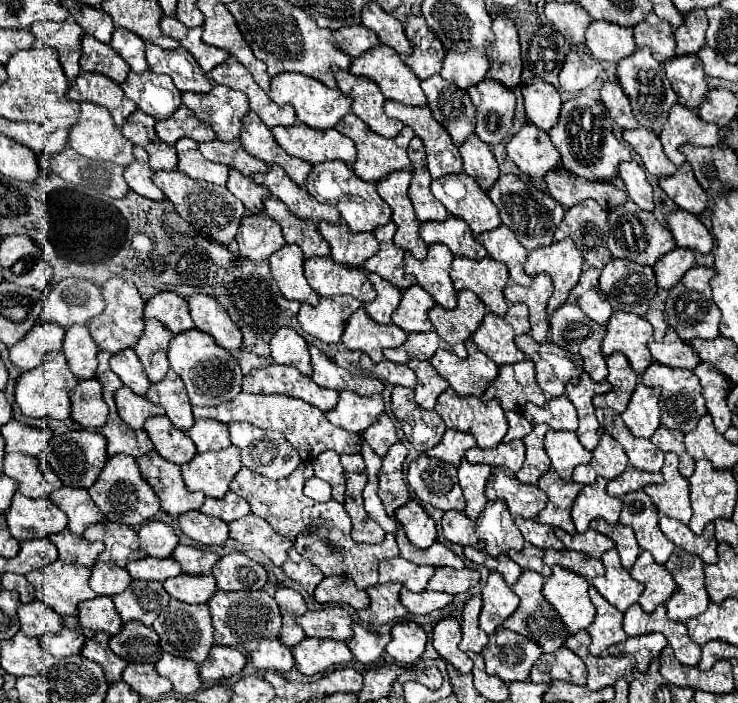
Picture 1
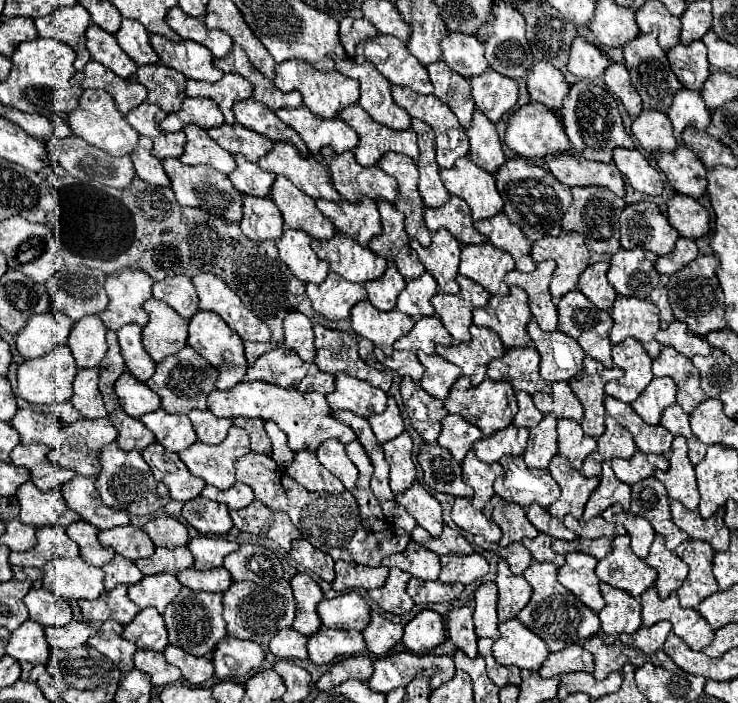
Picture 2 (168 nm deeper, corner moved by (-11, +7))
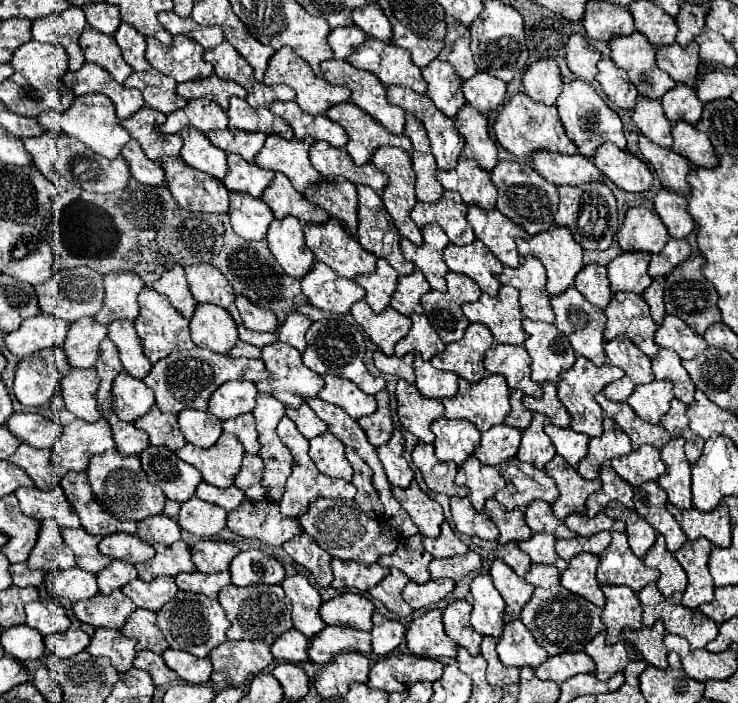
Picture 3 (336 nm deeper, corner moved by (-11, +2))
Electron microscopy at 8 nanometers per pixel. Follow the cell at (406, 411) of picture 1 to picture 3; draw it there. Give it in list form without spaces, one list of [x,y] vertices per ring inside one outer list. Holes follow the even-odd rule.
[[[397,382],[397,414],[405,430],[415,434],[421,442],[433,444],[435,434],[431,432],[431,422],[443,418],[441,400],[423,396],[413,384]]]

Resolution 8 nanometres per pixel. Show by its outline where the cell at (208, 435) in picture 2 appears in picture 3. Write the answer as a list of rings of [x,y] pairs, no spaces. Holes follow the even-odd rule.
[[[183,410],[177,418],[179,418],[179,428],[187,438],[187,442],[199,448],[213,446],[223,434],[223,422],[209,412]]]

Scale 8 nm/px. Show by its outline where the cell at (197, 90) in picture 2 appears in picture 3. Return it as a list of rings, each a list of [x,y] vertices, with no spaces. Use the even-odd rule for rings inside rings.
[[[215,74],[209,76],[209,78],[205,78],[205,80],[177,84],[177,94],[183,96],[185,100],[195,100],[195,98],[213,100],[223,110],[227,110],[231,96],[237,96],[237,98],[245,98],[247,96],[245,90],[243,90],[243,86],[239,86],[237,82],[231,82],[231,80],[217,78]]]

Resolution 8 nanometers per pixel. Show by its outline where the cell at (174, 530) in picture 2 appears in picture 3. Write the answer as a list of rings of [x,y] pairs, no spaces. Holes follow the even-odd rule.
[[[165,514],[149,516],[137,524],[137,536],[147,544],[173,544],[181,540],[181,528]]]

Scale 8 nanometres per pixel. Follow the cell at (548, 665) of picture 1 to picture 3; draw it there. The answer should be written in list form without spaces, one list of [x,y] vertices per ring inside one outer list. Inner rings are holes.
[[[575,652],[575,654],[559,654],[553,658],[547,658],[535,670],[535,674],[541,680],[555,680],[557,684],[561,684],[575,674],[593,672],[593,670],[595,670],[593,660],[585,652]]]

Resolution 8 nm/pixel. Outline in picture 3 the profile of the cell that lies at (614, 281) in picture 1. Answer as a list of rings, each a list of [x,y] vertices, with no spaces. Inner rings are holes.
[[[623,252],[607,264],[611,292],[635,292],[641,294],[653,280],[647,274],[651,254],[647,252]]]

